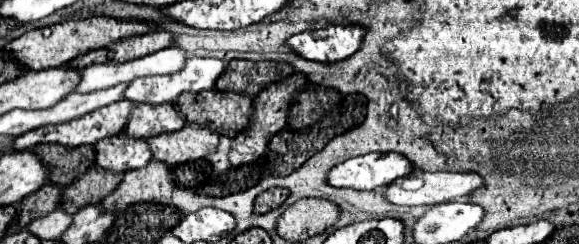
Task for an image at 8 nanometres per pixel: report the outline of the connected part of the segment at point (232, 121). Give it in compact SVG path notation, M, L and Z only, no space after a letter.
M207 90L199 94L181 94L177 100L177 106L185 120L189 124L209 126L211 130L217 130L223 136L229 136L231 140L249 128L253 120L253 100L249 96L237 94L237 92L221 92L221 90Z

